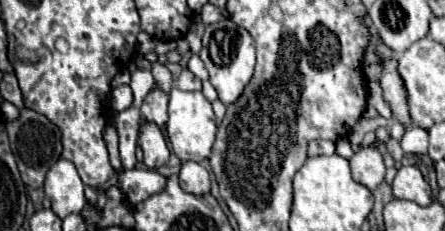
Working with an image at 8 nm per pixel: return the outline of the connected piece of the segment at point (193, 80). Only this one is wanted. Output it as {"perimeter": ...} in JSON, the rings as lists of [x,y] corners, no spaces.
{"perimeter":[[[185,68],[177,80],[177,88],[179,90],[201,90],[201,80],[197,76],[193,76],[193,72],[189,68]]]}

